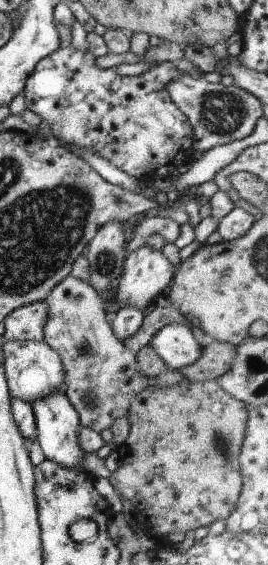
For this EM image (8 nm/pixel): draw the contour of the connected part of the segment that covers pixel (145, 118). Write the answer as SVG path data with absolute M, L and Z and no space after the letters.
M54 21L59 45L55 51L42 57L25 80L24 106L39 115L40 119L49 125L54 140L68 146L67 151L73 153L73 148L88 148L105 158L117 169L133 176L137 180L151 181L157 169L165 169L166 174L174 173L174 167L193 156L194 139L192 125L181 113L181 110L170 100L166 85L178 76L186 75L175 68L173 62L161 62L149 67L139 75L119 76L113 68L101 69L95 65L95 56L88 50L80 51L69 43L70 30L66 25Z

